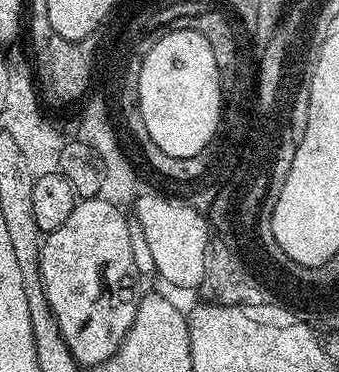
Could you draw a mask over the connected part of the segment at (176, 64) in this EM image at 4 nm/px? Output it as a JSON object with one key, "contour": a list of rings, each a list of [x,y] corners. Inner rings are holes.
{"contour":[[[184,28],[170,29],[168,32],[162,33],[160,37],[156,39],[154,46],[146,53],[145,58],[142,60],[142,68],[138,78],[138,106],[142,112],[145,133],[151,136],[153,143],[155,143],[170,160],[188,160],[194,158],[194,156],[205,147],[205,137],[212,133],[211,127],[215,124],[215,100],[219,93],[219,82],[219,71],[215,64],[215,55],[212,51],[211,44],[204,35],[197,30]]]}

